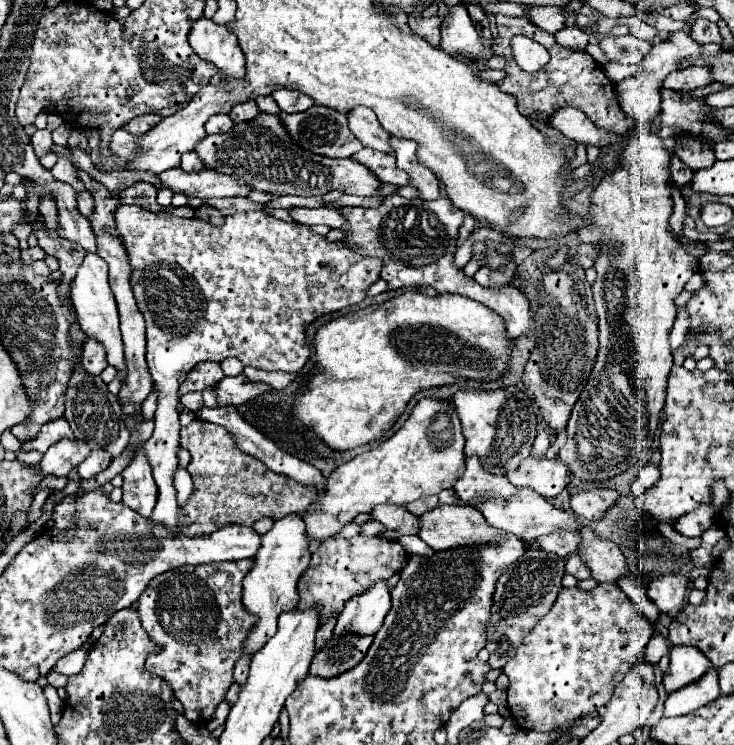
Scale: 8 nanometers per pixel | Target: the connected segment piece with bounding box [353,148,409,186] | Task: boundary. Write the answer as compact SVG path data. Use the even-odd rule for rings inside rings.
M363 148L361 152L357 152L357 156L353 156L353 160L367 166L381 182L395 184L395 186L407 186L409 184L409 174L401 172L397 168L393 152L377 152L371 148Z

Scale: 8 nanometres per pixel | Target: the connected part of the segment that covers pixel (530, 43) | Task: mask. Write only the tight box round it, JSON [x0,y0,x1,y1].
[511,36,549,72]

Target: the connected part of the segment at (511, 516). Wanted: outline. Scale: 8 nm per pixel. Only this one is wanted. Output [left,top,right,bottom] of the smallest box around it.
[477,488,581,544]

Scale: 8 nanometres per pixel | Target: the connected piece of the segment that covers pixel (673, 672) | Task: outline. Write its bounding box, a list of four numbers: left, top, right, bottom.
[663,646,713,692]

